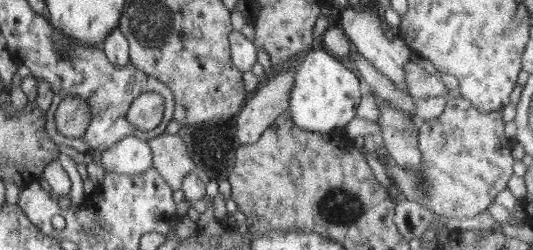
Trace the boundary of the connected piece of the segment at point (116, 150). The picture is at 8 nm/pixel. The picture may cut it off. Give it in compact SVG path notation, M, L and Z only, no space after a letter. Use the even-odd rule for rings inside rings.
M126 133L114 145L97 154L104 170L139 175L153 166L152 149L148 140L138 133Z

